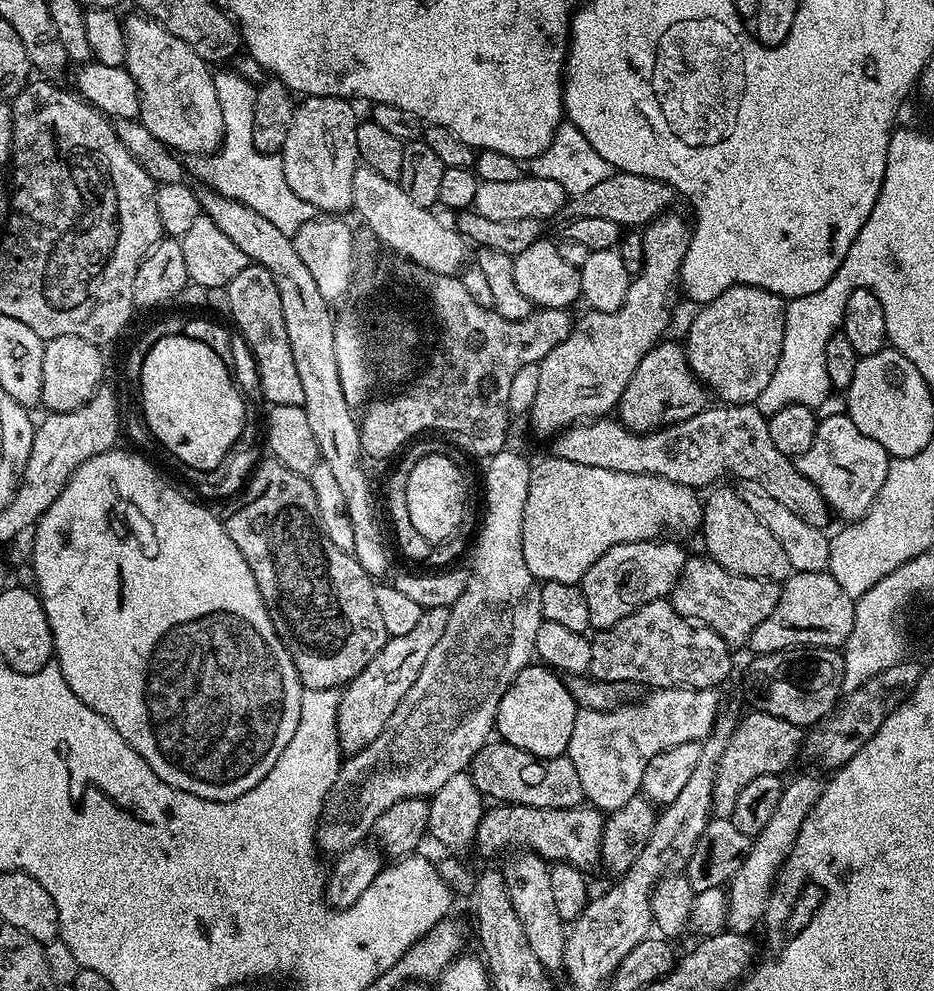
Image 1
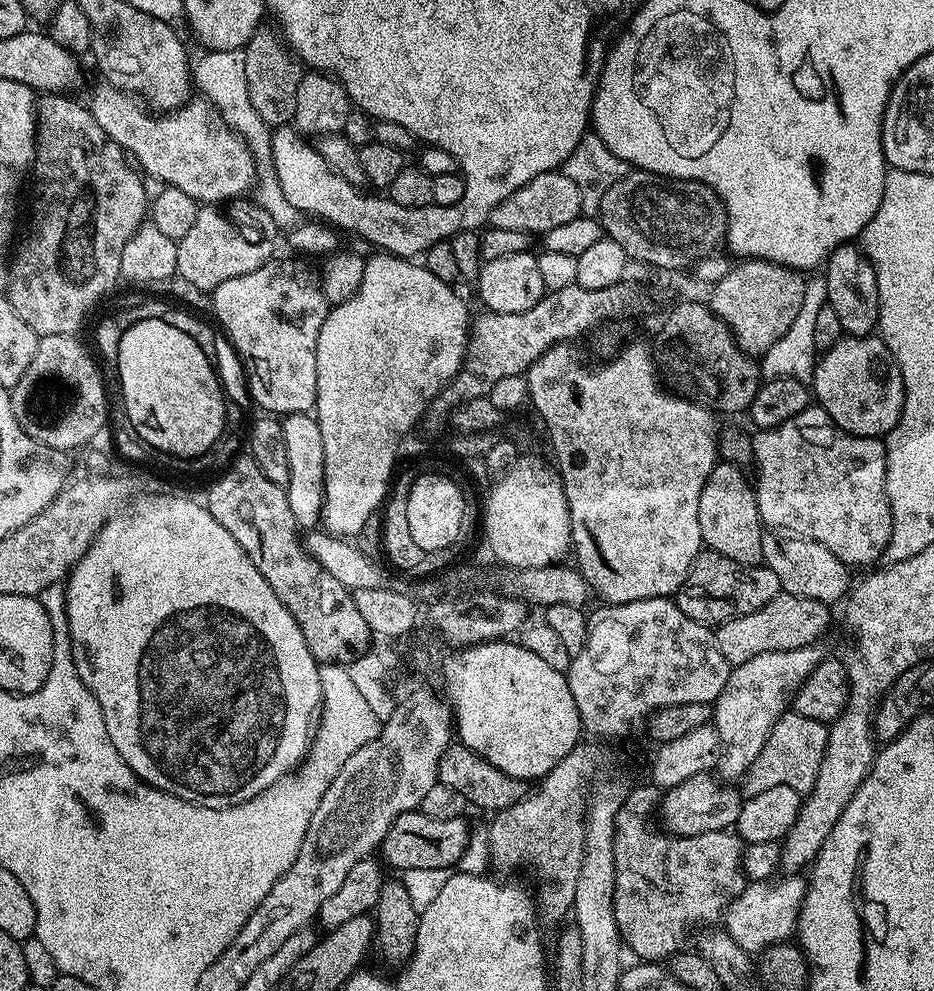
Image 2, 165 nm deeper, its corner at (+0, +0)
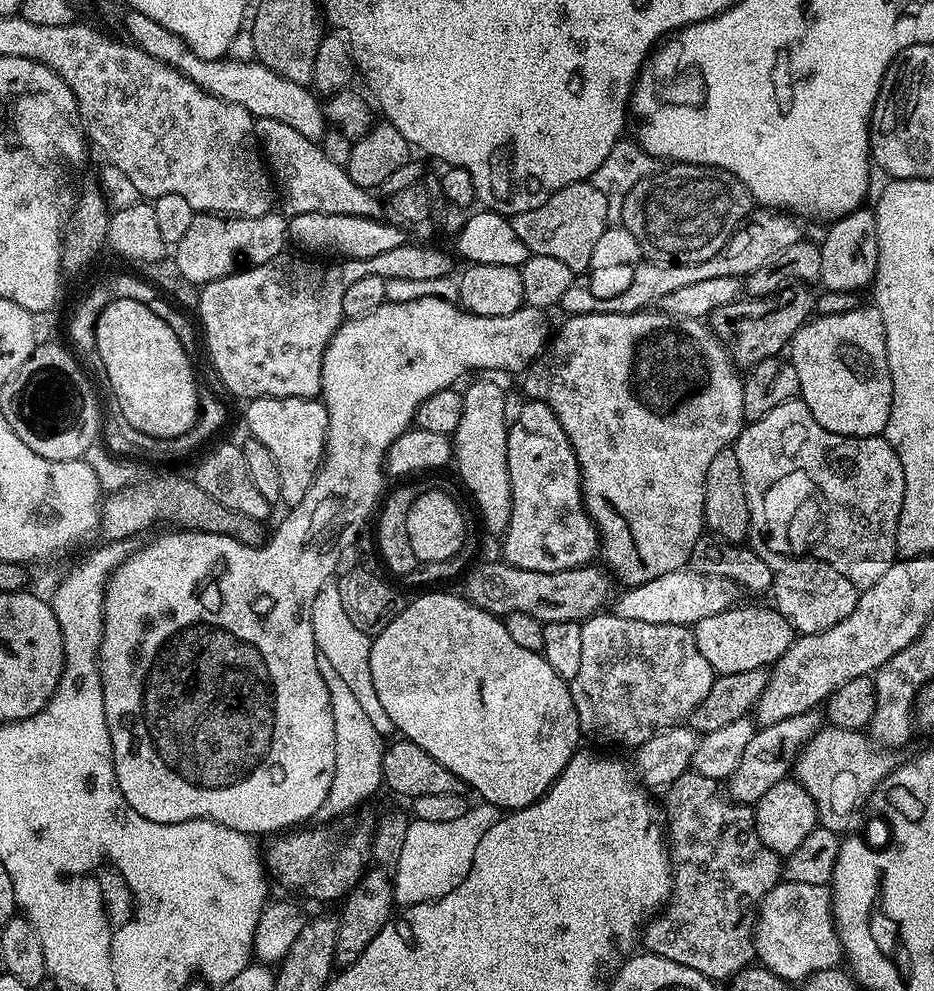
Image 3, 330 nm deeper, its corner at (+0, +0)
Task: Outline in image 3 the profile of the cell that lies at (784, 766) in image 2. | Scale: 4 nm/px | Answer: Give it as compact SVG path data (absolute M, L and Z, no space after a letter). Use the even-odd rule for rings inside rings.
M831 726L821 727L820 732L814 734L811 742L800 751L800 757L796 760L794 769L794 779L806 790L806 794L810 794L810 798L814 798L819 827L837 834L847 833L851 829L848 827L851 826L856 811L863 804L867 805L871 801L872 793L876 791L877 786L892 773L893 768L897 767L898 759L896 760L896 756L895 751L880 747L879 744L869 739L863 731L855 732Z

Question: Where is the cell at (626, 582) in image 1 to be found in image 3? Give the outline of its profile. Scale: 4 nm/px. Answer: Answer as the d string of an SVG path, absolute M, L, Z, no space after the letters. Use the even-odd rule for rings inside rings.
M645 310L642 312L590 312L586 316L568 316L565 321L557 332L555 329L547 348L523 373L523 395L528 400L541 400L543 404L550 406L550 410L554 410L554 418L558 418L558 423L562 425L562 430L566 430L566 438L570 438L570 446L578 458L580 467L584 509L596 523L596 530L600 533L602 560L604 556L603 563L610 569L611 575L615 579L617 576L622 582L621 585L633 586L683 569L691 561L694 546L702 539L702 533L706 528L704 522L706 470L710 470L710 462L714 462L714 454L735 445L740 429L746 424L742 410L744 381L738 371L738 365L732 361L732 355L728 352L727 346L703 320L678 318L663 310Z

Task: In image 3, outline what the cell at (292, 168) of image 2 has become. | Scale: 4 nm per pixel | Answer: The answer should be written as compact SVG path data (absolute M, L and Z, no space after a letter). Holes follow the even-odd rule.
M257 117L253 124L255 136L267 167L278 189L278 200L289 217L316 211L318 214L336 214L375 218L381 215L380 204L369 189L358 186L349 177L347 169L327 158L323 147L286 122L274 118Z

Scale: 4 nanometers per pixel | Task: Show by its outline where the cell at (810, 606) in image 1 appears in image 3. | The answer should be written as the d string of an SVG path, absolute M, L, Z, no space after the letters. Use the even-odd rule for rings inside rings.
M733 606L702 618L694 625L699 652L710 662L713 672L726 674L743 674L745 670L768 668L790 650L798 633L790 626L786 618L775 607L740 608Z

